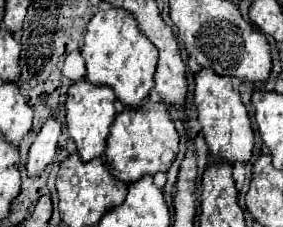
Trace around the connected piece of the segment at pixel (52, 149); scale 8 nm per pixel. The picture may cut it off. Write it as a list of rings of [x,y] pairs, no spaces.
[[[48,118],[28,152],[26,174],[30,178],[38,176],[48,164],[52,164],[58,150],[58,138],[60,138],[60,122],[56,118]]]

